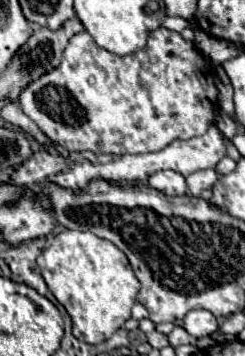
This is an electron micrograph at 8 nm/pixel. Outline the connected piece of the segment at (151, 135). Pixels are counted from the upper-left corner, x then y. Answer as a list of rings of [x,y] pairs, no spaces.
[[[161,26],[149,34],[143,50],[129,56],[115,56],[97,46],[91,34],[83,30],[69,40],[57,68],[23,88],[19,102],[23,112],[41,128],[41,132],[69,152],[91,150],[99,154],[143,154],[163,150],[177,138],[187,140],[205,134],[215,118],[217,88],[209,60],[193,42],[183,40],[177,32]]]

